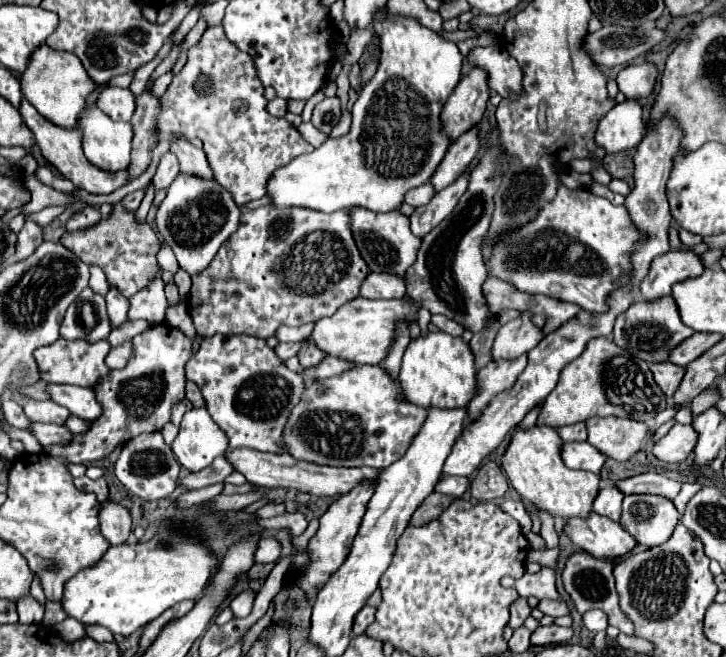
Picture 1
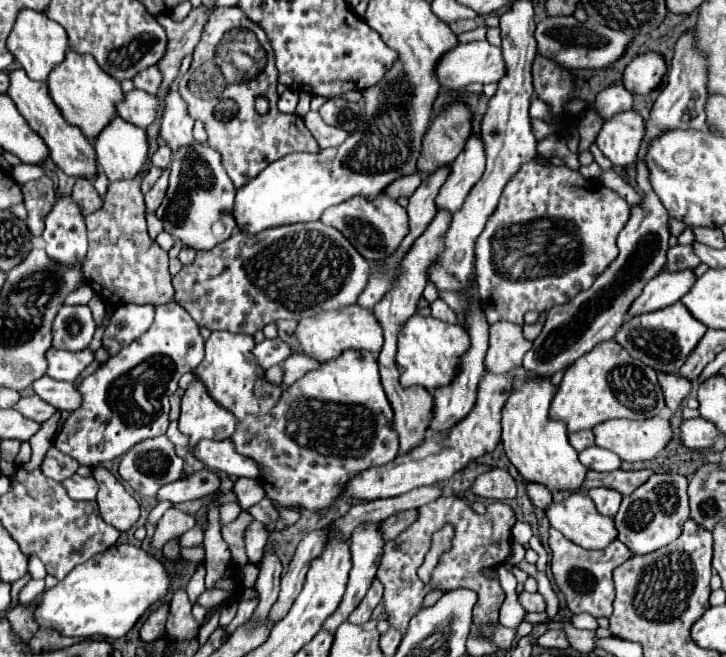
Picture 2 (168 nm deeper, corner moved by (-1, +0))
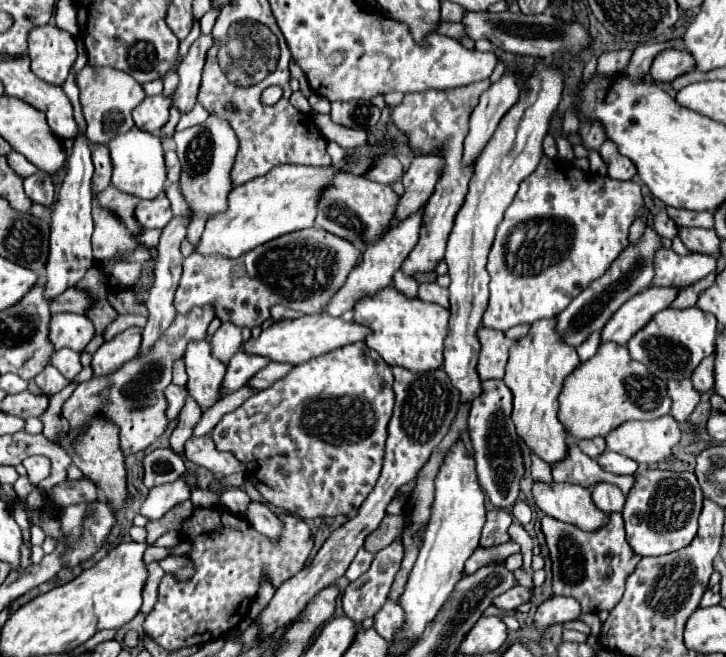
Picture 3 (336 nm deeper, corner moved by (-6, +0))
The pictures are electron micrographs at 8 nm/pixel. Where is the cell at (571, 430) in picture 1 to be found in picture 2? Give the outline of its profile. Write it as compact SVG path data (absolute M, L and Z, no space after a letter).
M578 430L578 432L570 432L570 434L568 434L568 438L570 438L570 444L572 444L578 452L582 452L584 448L588 448L588 446L592 446L592 444L594 444L594 434L592 434L592 430Z

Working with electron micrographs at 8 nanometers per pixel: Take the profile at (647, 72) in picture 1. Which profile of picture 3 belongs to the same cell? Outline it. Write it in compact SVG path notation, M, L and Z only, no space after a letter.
M669 48L667 52L661 52L651 66L651 76L657 82L673 82L677 76L689 74L695 70L695 60L687 50Z

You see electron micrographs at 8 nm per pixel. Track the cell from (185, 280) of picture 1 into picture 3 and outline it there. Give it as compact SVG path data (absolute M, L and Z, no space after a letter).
M199 216L199 218L193 218L191 220L191 224L189 224L189 232L187 232L187 238L189 238L189 242L195 246L195 240L199 240L199 236L201 236L201 232L203 232L203 228L205 228L205 216Z

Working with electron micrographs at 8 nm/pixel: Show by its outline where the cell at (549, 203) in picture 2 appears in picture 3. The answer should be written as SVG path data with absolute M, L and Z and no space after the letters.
M543 156L535 172L523 180L515 200L507 208L505 218L497 228L487 262L487 272L491 276L489 306L483 314L481 326L507 330L513 324L531 324L535 320L553 318L563 312L563 308L567 308L571 300L581 294L593 280L603 276L611 262L627 248L627 228L641 208L643 194L639 184L581 172L569 162Z

